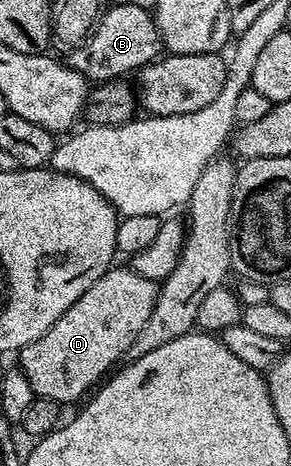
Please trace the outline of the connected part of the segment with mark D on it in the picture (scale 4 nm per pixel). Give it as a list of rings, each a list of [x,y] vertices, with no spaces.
[[[117,266],[106,270],[104,276],[100,276],[100,280],[96,280],[96,284],[92,284],[92,288],[88,288],[88,292],[84,292],[84,296],[80,296],[80,300],[76,300],[76,304],[72,304],[72,308],[68,308],[68,312],[64,312],[64,316],[60,316],[52,328],[48,328],[48,332],[44,332],[44,336],[17,351],[17,365],[24,376],[28,376],[28,384],[32,384],[37,397],[56,400],[60,404],[81,403],[103,381],[104,376],[109,375],[126,358],[128,348],[132,348],[132,342],[136,336],[140,336],[144,324],[148,324],[158,299],[159,283],[148,276],[140,276],[133,268],[126,267],[125,270]]]

